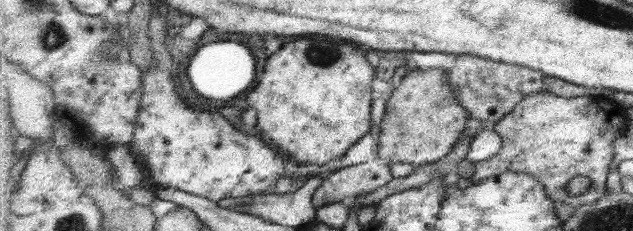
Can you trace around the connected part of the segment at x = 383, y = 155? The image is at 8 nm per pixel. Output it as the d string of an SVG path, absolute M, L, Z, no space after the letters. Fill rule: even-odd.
M412 67L387 104L377 154L385 163L410 163L418 169L449 155L470 128L473 126L469 112L447 82L447 70L423 71Z

